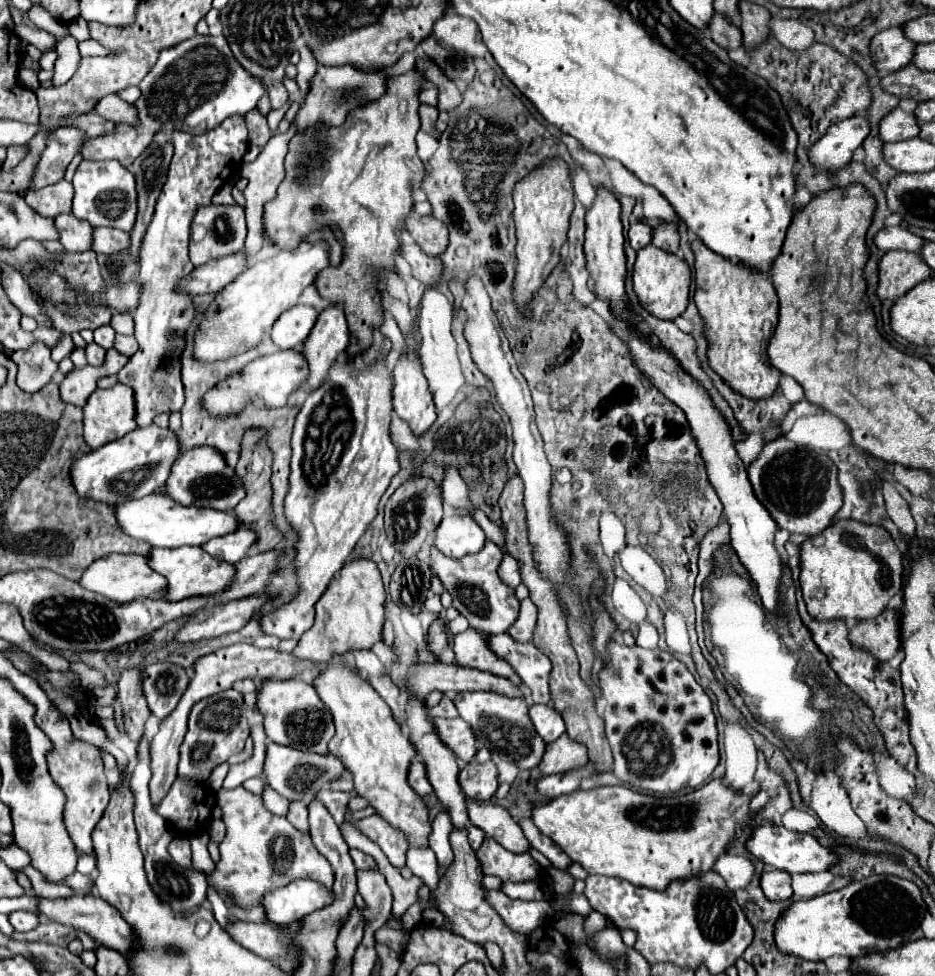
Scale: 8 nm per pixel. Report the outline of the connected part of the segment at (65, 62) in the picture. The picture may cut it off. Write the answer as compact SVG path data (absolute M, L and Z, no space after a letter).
M66 36L62 40L58 40L56 46L58 52L58 60L54 64L54 86L62 86L66 84L74 72L78 70L78 60L80 60L80 50L78 50L78 42L74 36Z

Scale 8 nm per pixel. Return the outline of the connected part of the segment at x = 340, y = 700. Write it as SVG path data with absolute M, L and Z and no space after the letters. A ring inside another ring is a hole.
M334 654L330 662L326 662L326 668L314 678L314 688L332 712L336 726L336 734L330 740L328 750L336 754L354 776L356 792L366 798L382 818L400 828L412 846L428 846L428 832L422 832L422 818L428 818L428 810L406 780L408 766L416 750L410 744L410 738L402 734L388 704L342 654Z

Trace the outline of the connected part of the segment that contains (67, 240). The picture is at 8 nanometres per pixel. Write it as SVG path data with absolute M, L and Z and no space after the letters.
M62 214L54 220L60 242L66 252L86 252L90 248L90 240L94 240L94 228L86 224L86 220L78 220L74 214Z

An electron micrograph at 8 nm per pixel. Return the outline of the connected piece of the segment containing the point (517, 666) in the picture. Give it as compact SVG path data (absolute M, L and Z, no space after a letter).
M496 634L488 636L490 650L512 664L512 668L518 672L518 676L524 680L524 684L532 690L532 700L538 704L548 704L550 700L550 660L544 656L534 644L522 644L510 638L508 634Z

